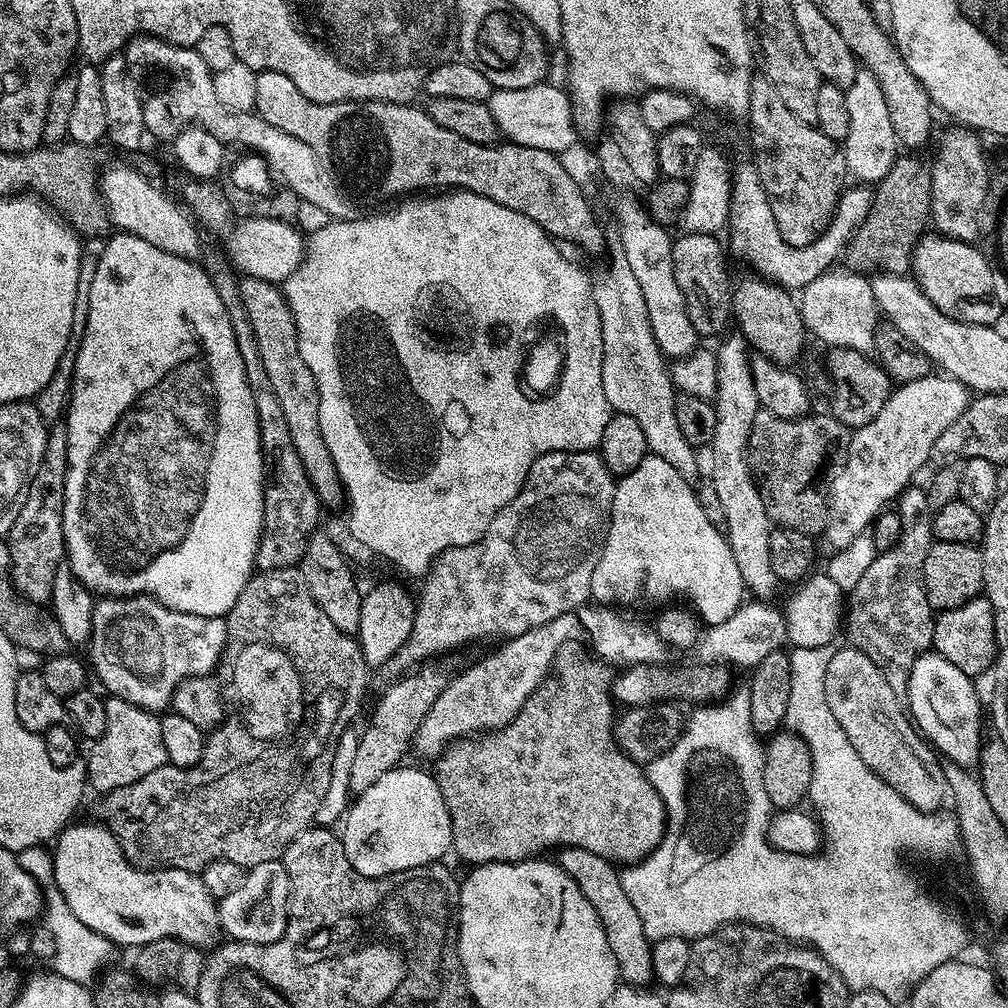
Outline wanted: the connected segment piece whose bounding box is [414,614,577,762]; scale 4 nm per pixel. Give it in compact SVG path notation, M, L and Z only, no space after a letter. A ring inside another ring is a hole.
M569 614L559 616L526 634L513 636L505 640L489 656L481 658L477 664L469 666L449 679L446 690L438 694L434 706L426 714L422 726L418 726L414 741L414 752L425 756L429 762L435 761L449 744L455 740L475 737L477 734L495 732L504 728L522 710L526 698L538 690L550 675L556 655L565 647L572 636L572 627L577 617Z

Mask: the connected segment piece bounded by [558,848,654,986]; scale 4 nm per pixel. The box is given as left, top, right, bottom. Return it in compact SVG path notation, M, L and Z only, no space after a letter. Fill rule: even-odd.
M561 848L558 852L558 863L582 890L590 906L598 914L602 928L606 930L606 942L610 942L610 950L620 967L620 979L628 986L648 986L653 983L654 962L652 961L653 941L642 930L642 918L638 918L638 910L626 898L626 890L622 890L620 872L613 861L605 856L590 854L590 850L581 848Z

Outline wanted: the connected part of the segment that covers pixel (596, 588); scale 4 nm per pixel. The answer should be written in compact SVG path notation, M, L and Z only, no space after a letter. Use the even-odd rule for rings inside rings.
M651 454L642 458L642 462L638 462L638 466L634 466L634 470L630 470L625 476L616 480L616 493L614 494L614 506L612 507L612 521L608 523L608 537L604 543L602 554L598 558L598 566L594 566L594 575L590 577L590 597L597 605L600 606L620 606L616 604L640 604L643 600L649 600L652 604L667 605L669 602L676 602L681 596L694 609L697 616L705 625L721 624L726 622L726 618L730 618L730 614L734 614L740 605L745 603L746 589L744 587L741 571L731 553L728 545L728 537L721 529L714 526L714 522L710 522L710 518L706 518L706 514L700 505L700 497L697 489L686 478L682 478L682 474L678 474L678 470L674 470L674 466L670 466L670 462L666 462L663 458L658 458Z

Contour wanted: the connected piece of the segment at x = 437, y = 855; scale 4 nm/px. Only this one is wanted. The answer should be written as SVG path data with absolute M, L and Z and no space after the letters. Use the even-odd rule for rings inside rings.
M398 766L382 774L382 778L378 778L378 782L370 786L370 790L359 793L351 801L343 817L344 849L348 855L348 861L354 866L354 870L358 870L358 874L389 876L402 870L443 861L444 855L449 855L452 847L452 819L446 810L446 802L442 798L442 790L438 786L435 775L431 771L423 772L420 768L404 767Z

